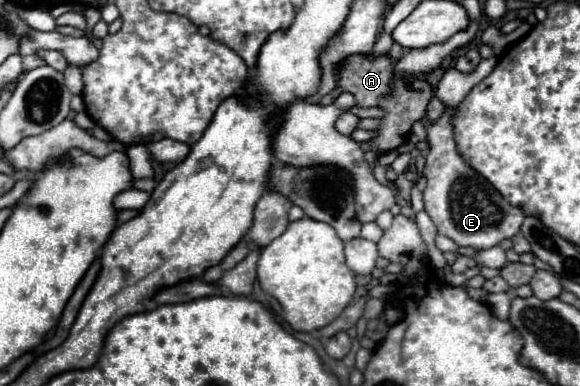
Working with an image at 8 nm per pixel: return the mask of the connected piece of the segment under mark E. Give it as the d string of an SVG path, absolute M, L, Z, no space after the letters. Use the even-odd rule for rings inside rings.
M445 108L439 120L425 120L429 154L425 158L423 176L427 178L427 186L423 190L425 212L437 226L437 232L449 236L459 246L471 246L477 250L487 250L497 246L505 238L513 238L523 224L523 210L511 206L479 172L475 172L467 160L459 154L451 118L455 116L455 108Z

